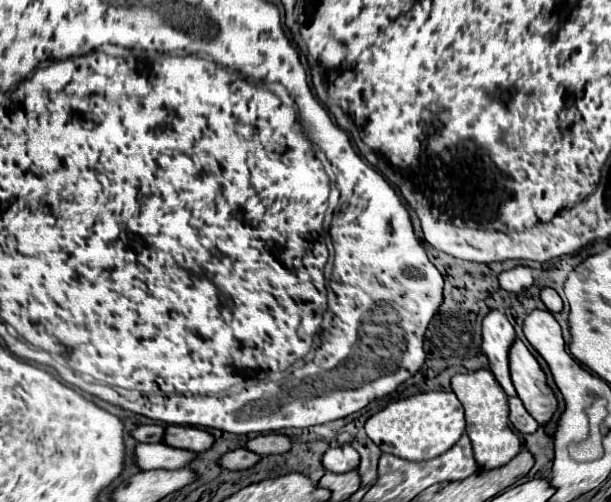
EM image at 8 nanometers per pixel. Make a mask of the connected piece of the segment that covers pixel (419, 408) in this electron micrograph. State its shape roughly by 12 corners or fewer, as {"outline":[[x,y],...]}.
{"outline":[[453,391],[393,401],[367,419],[383,453],[425,461],[465,431]]}

